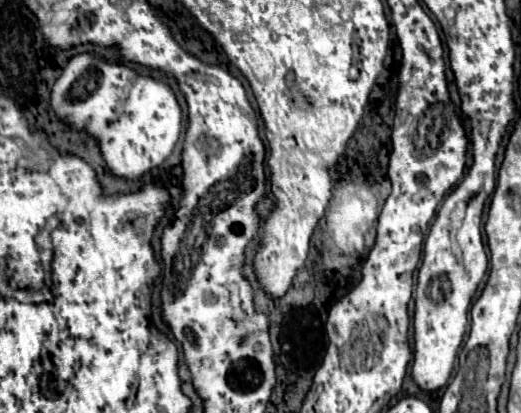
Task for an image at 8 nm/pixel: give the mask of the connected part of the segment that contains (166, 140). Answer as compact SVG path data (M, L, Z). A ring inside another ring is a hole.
M95 52L77 54L67 62L53 86L51 106L75 130L87 128L99 140L109 170L129 180L157 168L171 154L181 134L183 110L169 82L103 60Z

